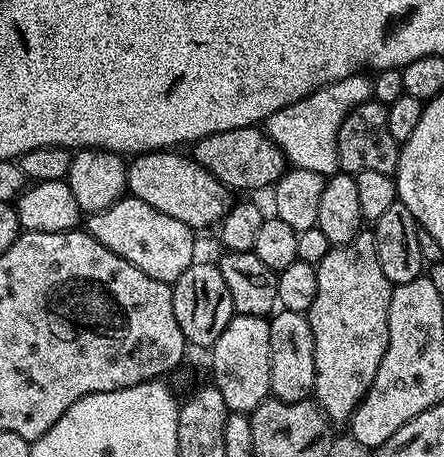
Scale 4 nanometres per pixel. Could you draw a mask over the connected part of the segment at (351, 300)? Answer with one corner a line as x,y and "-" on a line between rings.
370,229
359,231
352,241
331,246
324,261
316,266
316,301
312,301
308,312
316,365
313,398
331,420
346,421
368,393
376,377
376,369
380,369
380,361
388,349
388,305
392,285
380,270
380,257
376,257
376,241

